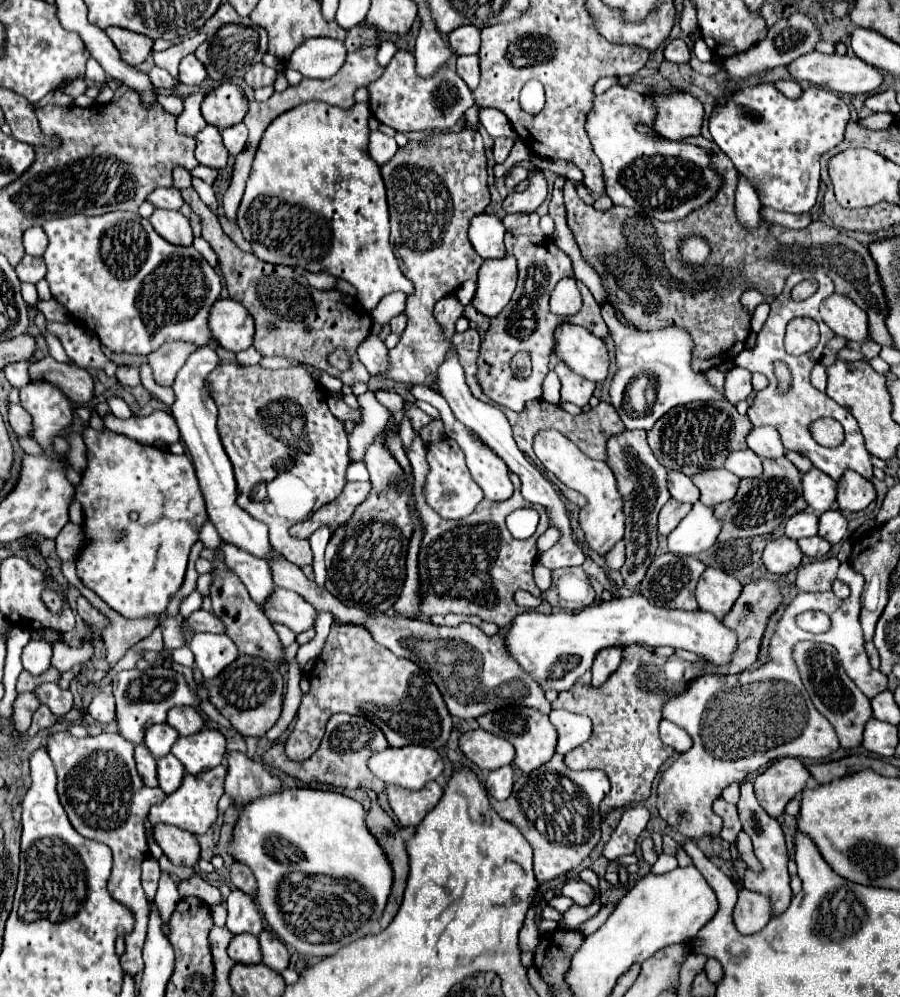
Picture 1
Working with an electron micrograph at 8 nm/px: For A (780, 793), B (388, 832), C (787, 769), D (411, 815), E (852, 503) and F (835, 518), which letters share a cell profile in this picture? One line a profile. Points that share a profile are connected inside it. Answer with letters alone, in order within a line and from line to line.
A C
B
D
E
F

